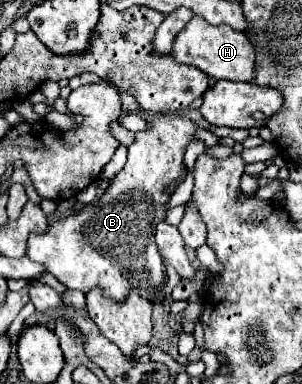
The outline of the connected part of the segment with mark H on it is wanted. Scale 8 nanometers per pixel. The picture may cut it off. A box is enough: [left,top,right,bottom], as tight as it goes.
[170,17,254,81]

